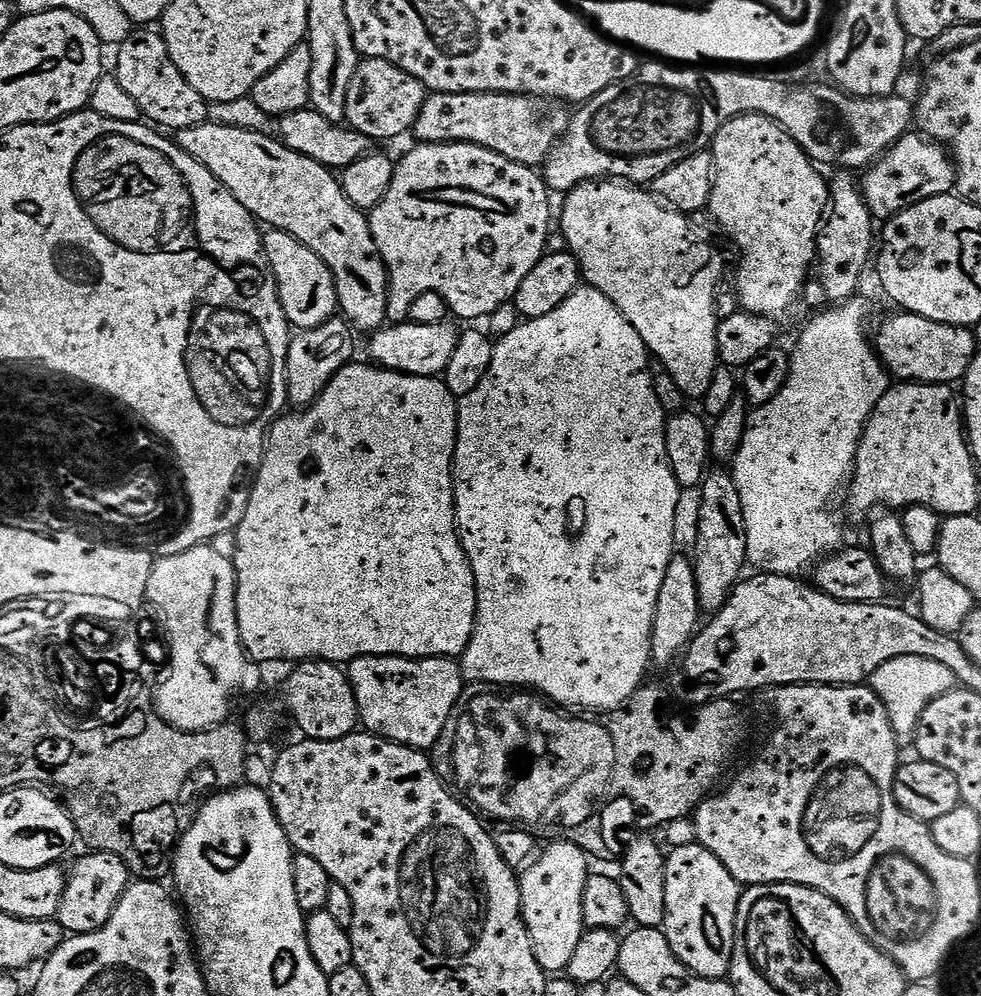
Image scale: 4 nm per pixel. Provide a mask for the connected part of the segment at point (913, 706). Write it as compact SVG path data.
M894 658L890 662L886 662L886 666L879 668L870 678L870 687L873 692L878 694L878 698L882 702L882 706L886 708L886 714L890 720L890 726L897 741L911 741L916 734L916 727L922 718L922 710L926 706L930 706L930 702L934 702L934 698L942 698L942 694L951 692L957 687L954 674L950 674L950 669L942 666L939 662L930 662L930 658Z

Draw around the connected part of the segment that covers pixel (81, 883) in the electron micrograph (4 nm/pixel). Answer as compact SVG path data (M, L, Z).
M93 851L92 856L84 856L72 872L67 873L68 885L64 887L60 909L57 910L55 919L64 928L65 933L81 936L102 930L106 922L114 914L122 894L130 883L128 868L113 852Z

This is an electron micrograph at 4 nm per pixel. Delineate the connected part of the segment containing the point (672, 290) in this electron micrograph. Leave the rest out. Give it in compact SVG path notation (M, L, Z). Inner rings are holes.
M589 182L580 184L571 192L563 197L564 209L558 212L558 228L564 231L564 240L567 251L580 263L582 280L589 288L596 288L602 294L606 294L606 298L610 298L610 302L614 302L614 306L624 316L624 323L634 326L634 330L638 330L638 334L642 338L642 342L648 347L649 353L653 357L656 356L661 360L663 371L669 372L674 378L674 382L678 386L678 390L682 390L682 394L689 401L703 401L706 390L710 390L710 382L714 378L718 361L716 359L716 297L718 289L721 287L720 275L724 272L724 260L711 248L708 244L699 244L696 236L692 233L692 228L688 225L689 217L683 212L676 212L672 208L666 208L659 200L653 198L647 191L641 190L636 186L629 186L624 182Z

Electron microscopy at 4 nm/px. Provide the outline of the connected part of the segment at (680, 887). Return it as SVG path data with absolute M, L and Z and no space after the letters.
M701 844L671 849L664 862L666 878L666 918L664 919L664 937L670 942L676 957L692 971L695 976L707 980L723 980L732 970L732 947L736 937L736 911L742 895L741 885L718 862L718 858Z

